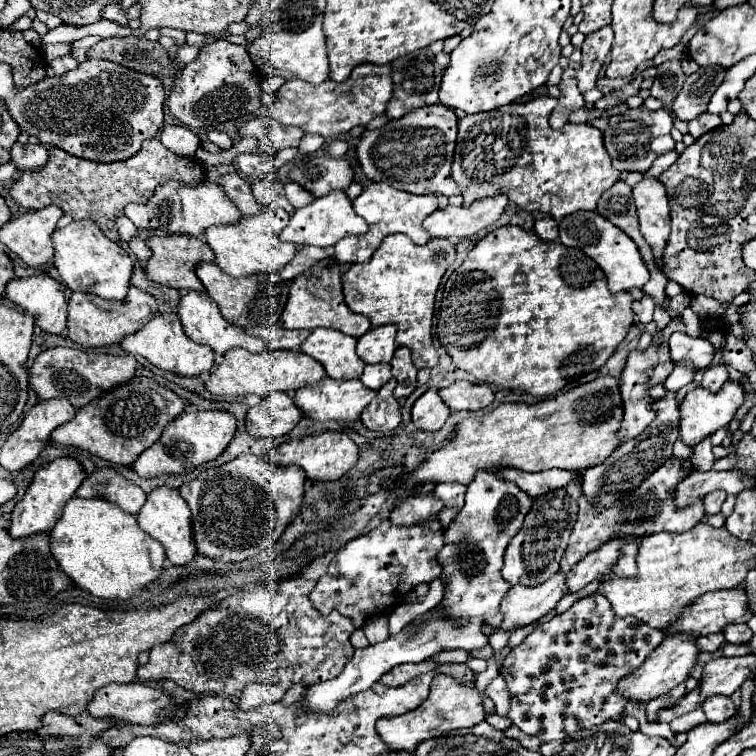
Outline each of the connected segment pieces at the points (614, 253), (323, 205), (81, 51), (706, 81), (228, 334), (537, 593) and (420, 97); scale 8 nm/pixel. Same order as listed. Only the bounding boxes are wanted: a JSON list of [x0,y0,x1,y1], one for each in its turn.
[[560,211,648,293],[280,191,368,247],[72,35,102,59],[672,65,728,121],[178,291,266,355],[502,571,570,629],[386,49,442,119]]

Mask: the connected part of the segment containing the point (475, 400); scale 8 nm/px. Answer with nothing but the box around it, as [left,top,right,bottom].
[440,383,494,411]

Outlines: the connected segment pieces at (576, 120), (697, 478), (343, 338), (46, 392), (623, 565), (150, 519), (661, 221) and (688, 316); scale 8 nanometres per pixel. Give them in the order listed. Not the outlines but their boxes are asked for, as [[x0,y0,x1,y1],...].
[[570,109,612,125],[674,471,754,509],[300,329,366,379],[30,347,136,409],[612,545,638,577],[138,485,196,565],[632,175,670,265],[681,305,702,337]]

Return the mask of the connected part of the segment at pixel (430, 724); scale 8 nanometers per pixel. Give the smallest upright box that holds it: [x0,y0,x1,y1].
[376,675,486,751]

